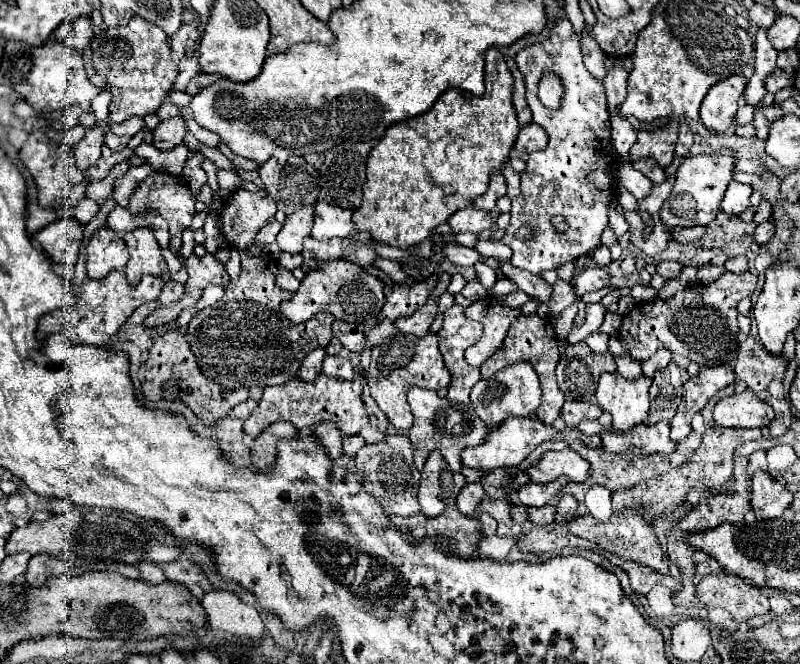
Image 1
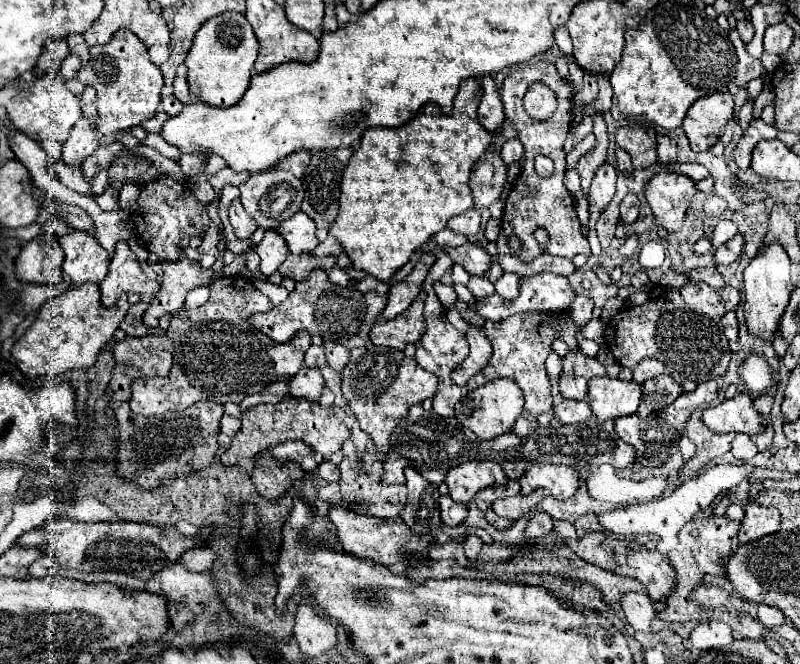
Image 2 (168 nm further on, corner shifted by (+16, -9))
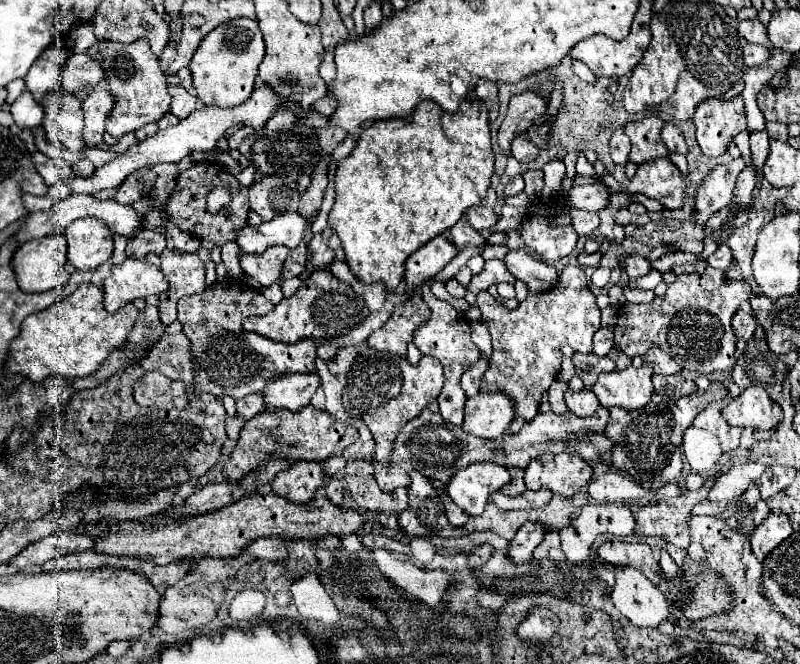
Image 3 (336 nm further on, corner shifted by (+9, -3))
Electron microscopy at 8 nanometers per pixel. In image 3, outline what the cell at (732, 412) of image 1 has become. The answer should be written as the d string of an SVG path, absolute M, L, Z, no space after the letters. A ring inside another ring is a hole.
M759 384L745 388L741 396L733 398L723 408L721 414L729 426L749 426L755 430L771 430L781 422L781 408Z

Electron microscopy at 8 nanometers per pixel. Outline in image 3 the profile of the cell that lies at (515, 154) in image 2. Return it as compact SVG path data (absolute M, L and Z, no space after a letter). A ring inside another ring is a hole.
M515 138L513 146L511 146L511 154L519 160L519 162L529 162L529 160L535 160L537 154L539 154L539 148L525 140L525 138Z

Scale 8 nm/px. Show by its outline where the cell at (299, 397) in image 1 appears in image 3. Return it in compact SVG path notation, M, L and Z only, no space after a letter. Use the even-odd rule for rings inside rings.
M311 404L303 406L299 412L291 412L285 408L265 410L257 414L255 418L247 420L245 428L241 428L239 444L233 448L233 452L227 456L227 462L225 462L225 478L231 482L237 482L271 456L321 462L325 458L341 454L357 438L359 438L359 432L355 426L347 426L341 420L333 418L329 412L317 410Z

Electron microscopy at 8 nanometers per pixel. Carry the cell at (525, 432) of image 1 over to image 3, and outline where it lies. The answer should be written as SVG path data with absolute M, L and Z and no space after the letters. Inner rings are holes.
M479 462L467 466L465 470L459 470L459 474L455 474L449 480L447 494L469 516L477 516L483 512L489 496L507 482L509 482L509 474L505 466Z

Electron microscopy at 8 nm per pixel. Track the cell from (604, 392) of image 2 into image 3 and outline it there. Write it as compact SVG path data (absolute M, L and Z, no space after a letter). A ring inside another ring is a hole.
M643 364L641 368L627 366L625 370L605 372L599 374L593 392L597 394L603 408L619 406L625 410L637 410L651 400L653 394L651 374L653 370L647 364Z

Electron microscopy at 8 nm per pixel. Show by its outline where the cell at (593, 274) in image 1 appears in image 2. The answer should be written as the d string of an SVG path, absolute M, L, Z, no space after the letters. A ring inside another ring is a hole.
M540 272L520 278L520 294L516 300L500 300L496 310L486 310L486 300L476 302L476 312L486 320L506 320L516 312L566 312L574 300L574 290L564 276Z

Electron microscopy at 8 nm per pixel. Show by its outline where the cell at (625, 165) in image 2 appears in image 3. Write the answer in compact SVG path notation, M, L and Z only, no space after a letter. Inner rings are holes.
M621 128L615 130L611 136L611 158L613 158L613 162L625 166L629 160L629 152L631 152L631 142L629 142L627 134Z

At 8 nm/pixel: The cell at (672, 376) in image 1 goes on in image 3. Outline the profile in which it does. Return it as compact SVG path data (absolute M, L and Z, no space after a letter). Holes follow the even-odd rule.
M671 374L671 376L653 376L653 396L651 402L653 404L661 404L661 402L675 402L681 396L689 396L697 390L695 382L681 376L681 374Z

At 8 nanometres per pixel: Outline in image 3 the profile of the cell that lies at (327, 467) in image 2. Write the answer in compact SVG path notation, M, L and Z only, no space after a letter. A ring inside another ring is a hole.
M331 476L329 484L325 486L325 492L327 492L327 498L331 498L331 502L341 506L341 502L343 502L343 498L341 498L343 496L343 482L339 478Z

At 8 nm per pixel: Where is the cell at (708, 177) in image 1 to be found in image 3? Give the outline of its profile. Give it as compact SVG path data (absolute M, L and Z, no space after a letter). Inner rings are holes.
M659 158L641 164L637 174L629 180L627 192L655 198L671 210L681 208L685 202L683 176L669 158Z

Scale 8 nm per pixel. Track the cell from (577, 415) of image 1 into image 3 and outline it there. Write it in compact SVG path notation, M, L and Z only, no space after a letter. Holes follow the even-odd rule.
M567 390L565 392L565 402L567 402L569 410L577 416L591 416L599 408L599 400L595 398L593 390L581 390L581 392Z

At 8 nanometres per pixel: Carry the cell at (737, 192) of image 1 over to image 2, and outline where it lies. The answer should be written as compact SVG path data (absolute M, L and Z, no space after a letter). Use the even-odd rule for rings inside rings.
M708 196L706 202L704 202L704 212L706 216L722 216L726 212L728 204L724 198L718 198L718 196Z

